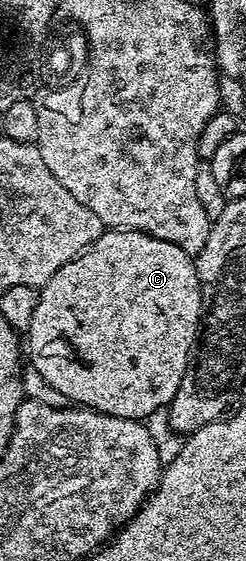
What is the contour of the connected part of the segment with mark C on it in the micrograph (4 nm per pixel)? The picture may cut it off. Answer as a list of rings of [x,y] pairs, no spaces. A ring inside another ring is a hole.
[[[107,229],[100,237],[92,243],[92,245],[84,251],[80,256],[76,256],[68,264],[64,264],[64,268],[60,268],[60,272],[56,272],[56,276],[52,276],[52,280],[48,280],[38,290],[38,303],[36,304],[36,313],[32,316],[32,324],[28,331],[30,337],[30,350],[28,346],[28,362],[29,365],[36,368],[36,372],[40,372],[40,376],[44,376],[44,380],[48,380],[48,384],[52,384],[52,388],[56,388],[56,392],[64,392],[67,403],[77,404],[79,407],[87,410],[95,410],[101,414],[108,416],[116,416],[117,418],[132,418],[135,420],[144,420],[152,412],[169,407],[170,402],[176,396],[176,392],[180,388],[180,380],[184,380],[184,372],[189,367],[192,357],[192,351],[195,349],[196,343],[200,338],[200,327],[204,322],[204,307],[202,305],[202,285],[198,279],[198,268],[195,259],[184,252],[184,248],[180,248],[176,244],[172,244],[168,240],[160,240],[156,236],[148,236],[144,232],[136,232],[135,230],[116,230]]]

